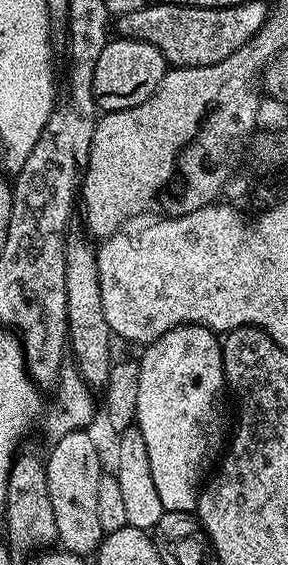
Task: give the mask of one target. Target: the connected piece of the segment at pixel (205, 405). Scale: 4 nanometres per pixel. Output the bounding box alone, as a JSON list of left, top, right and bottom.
[135,325,227,513]

